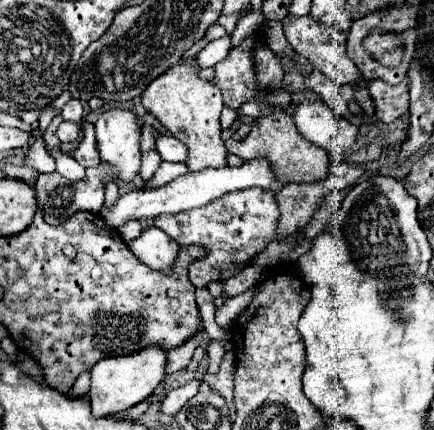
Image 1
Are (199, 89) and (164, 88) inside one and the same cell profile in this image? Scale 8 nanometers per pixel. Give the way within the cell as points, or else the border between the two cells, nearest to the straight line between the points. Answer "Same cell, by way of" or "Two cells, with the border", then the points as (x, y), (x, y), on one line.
Same cell, by way of (185, 86)

